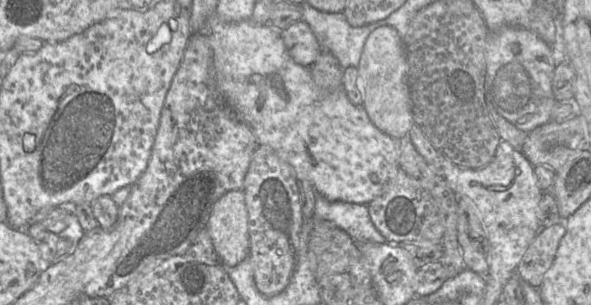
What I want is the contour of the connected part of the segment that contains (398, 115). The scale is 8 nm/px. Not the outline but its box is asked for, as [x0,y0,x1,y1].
[357,26,414,139]

